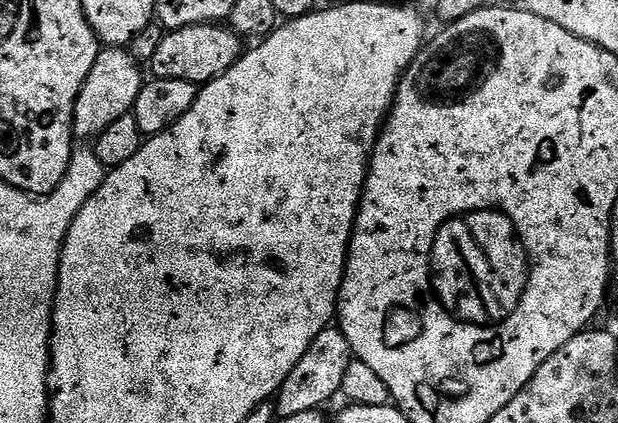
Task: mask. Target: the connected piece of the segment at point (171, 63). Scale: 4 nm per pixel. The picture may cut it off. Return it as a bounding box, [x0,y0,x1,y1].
[150,23,242,87]

